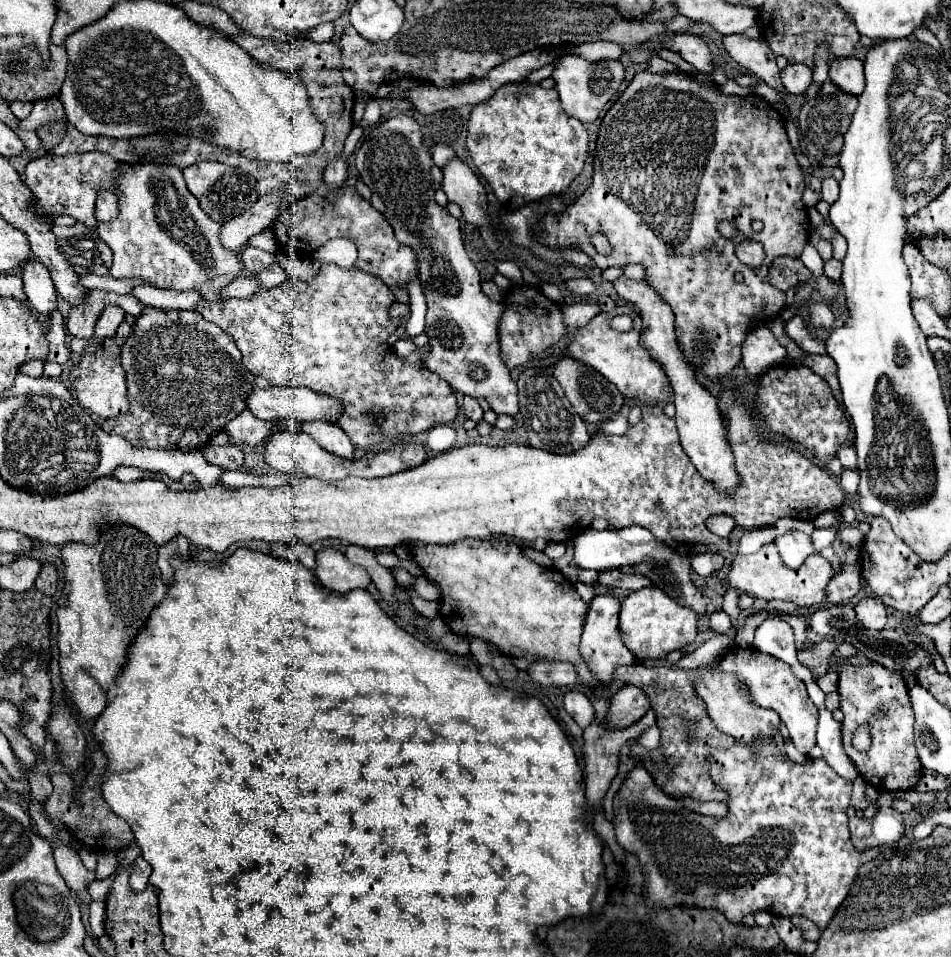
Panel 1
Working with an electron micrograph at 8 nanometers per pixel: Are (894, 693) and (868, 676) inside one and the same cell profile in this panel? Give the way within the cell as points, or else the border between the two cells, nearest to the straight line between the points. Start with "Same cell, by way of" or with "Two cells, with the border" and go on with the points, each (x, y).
Same cell, by way of (862, 696)

